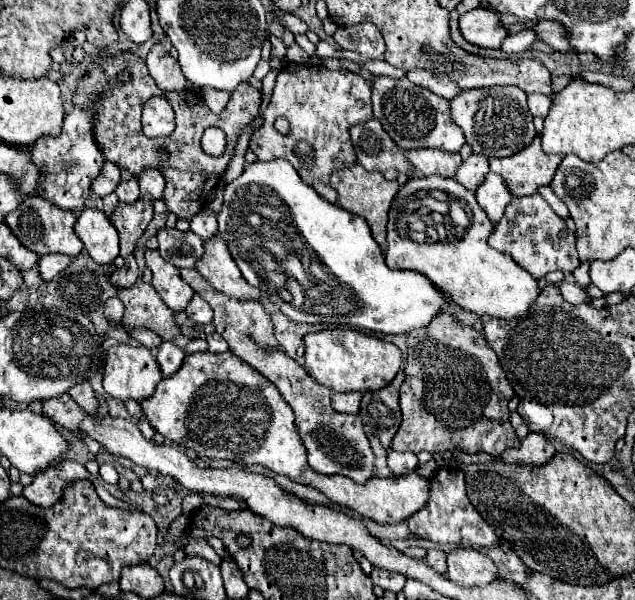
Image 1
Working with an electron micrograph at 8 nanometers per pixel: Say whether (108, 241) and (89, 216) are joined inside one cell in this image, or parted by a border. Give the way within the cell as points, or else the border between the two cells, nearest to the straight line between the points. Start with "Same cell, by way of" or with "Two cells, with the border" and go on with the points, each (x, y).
Same cell, by way of (110, 239), (98, 221)

